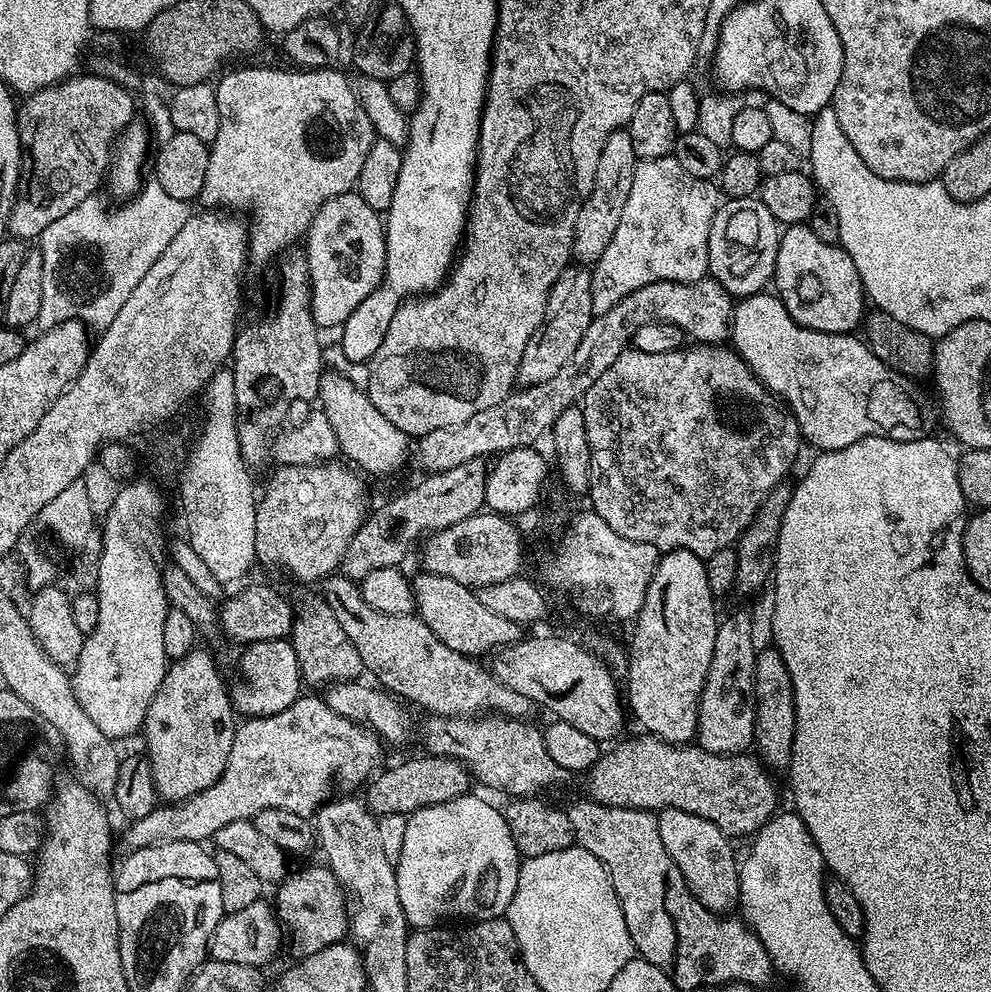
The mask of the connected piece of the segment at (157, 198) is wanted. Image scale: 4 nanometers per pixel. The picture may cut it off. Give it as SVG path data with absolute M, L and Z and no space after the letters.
M155 176L145 179L136 195L121 204L124 205L112 208L103 193L97 192L46 226L38 238L43 272L42 299L36 324L41 331L48 331L70 320L79 320L98 332L108 328L123 303L130 298L130 293L146 276L146 271L150 270L150 266L161 257L162 251L194 215L193 205L189 201L171 197Z

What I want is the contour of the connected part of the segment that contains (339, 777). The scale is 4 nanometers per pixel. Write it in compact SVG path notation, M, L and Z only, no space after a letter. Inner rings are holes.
M302 694L278 714L245 719L236 729L226 770L218 782L188 800L157 806L146 818L131 821L124 832L125 849L149 848L167 840L208 842L222 826L252 820L267 808L315 817L333 795L335 780L344 790L356 790L352 788L363 785L377 771L380 748L382 741L372 729L330 710L319 695Z

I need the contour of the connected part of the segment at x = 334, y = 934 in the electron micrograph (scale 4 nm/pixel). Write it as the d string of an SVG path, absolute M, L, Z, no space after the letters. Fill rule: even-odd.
M321 865L312 866L296 874L294 872L277 887L277 890L277 915L287 929L292 929L290 948L293 957L304 959L326 946L341 943L349 935L349 899L331 868Z

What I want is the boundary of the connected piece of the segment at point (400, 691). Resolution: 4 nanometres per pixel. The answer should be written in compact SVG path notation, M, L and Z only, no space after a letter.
M343 574L327 577L322 587L322 598L330 606L330 610L334 610L334 618L342 622L342 630L346 630L346 638L354 642L354 650L358 650L365 669L376 675L374 680L379 687L405 701L413 700L420 707L426 708L427 713L436 716L478 716L493 712L517 718L531 717L530 714L534 711L532 701L497 682L491 671L485 665L484 668L480 665L483 663L479 659L458 650L450 650L450 646L446 646L446 642L442 642L442 638L438 638L438 634L434 634L434 630L430 630L430 626L426 626L419 615L395 616L382 610L374 610L374 606L370 606L360 593L359 583Z

